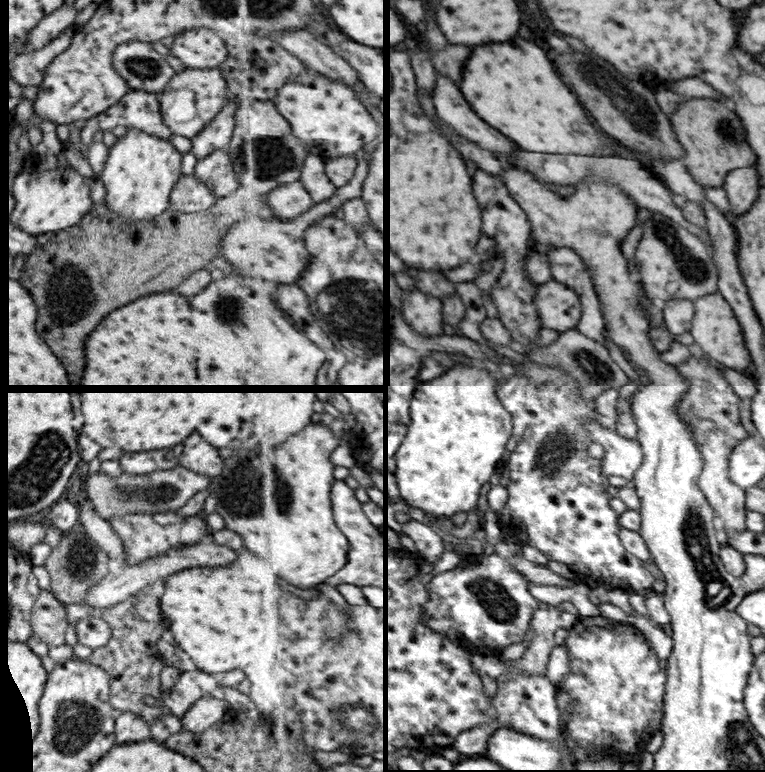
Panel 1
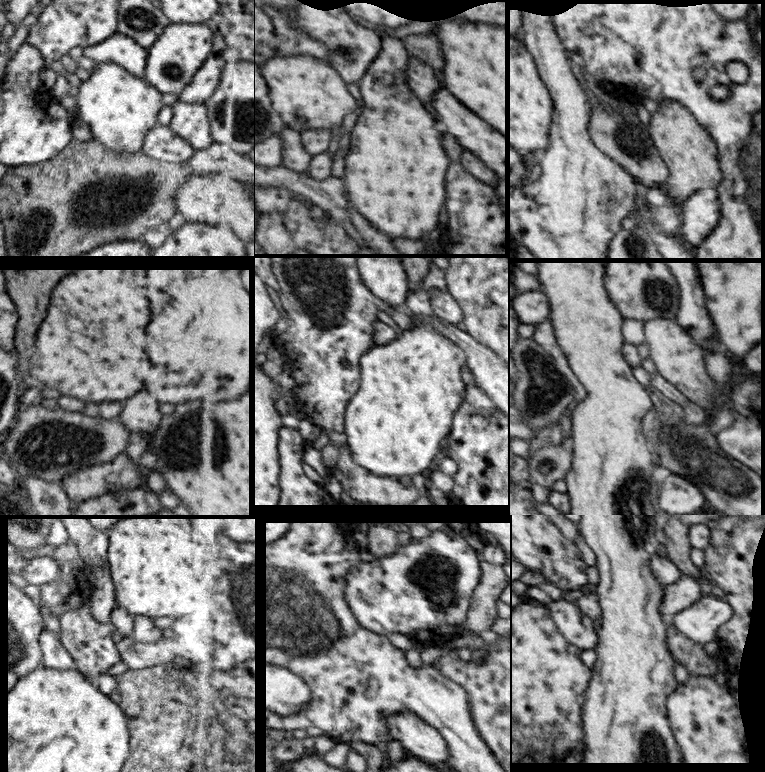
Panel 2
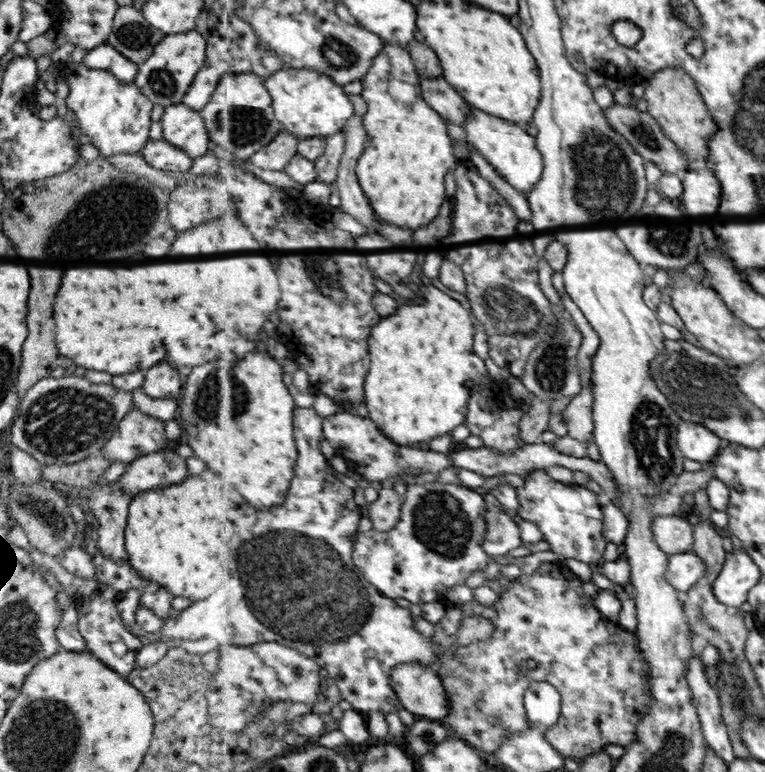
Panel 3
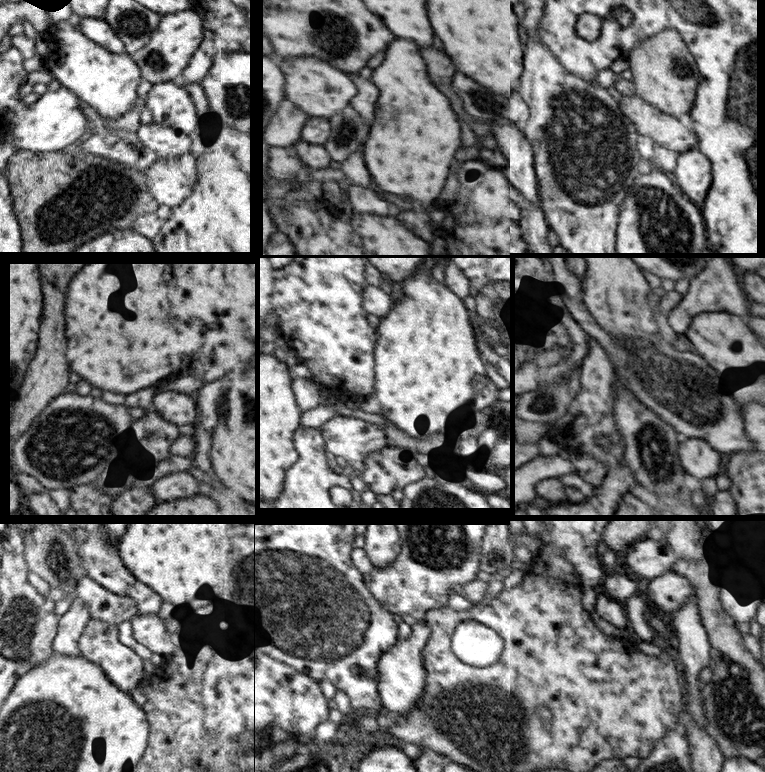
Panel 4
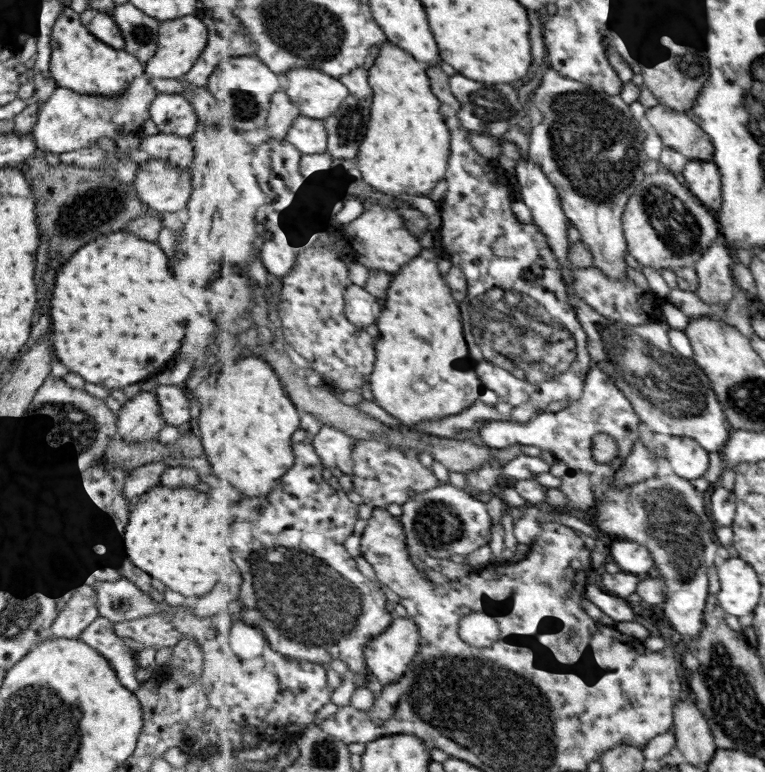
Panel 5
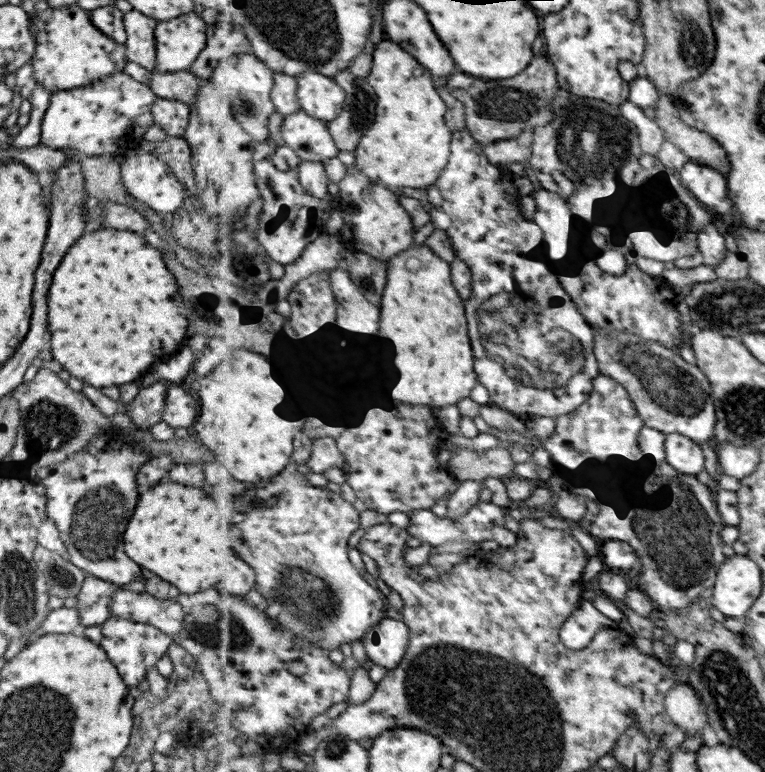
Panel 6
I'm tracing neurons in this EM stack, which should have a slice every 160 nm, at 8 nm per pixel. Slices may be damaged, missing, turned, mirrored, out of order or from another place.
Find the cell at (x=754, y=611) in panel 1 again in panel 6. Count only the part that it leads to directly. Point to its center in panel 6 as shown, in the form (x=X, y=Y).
(x=741, y=581)

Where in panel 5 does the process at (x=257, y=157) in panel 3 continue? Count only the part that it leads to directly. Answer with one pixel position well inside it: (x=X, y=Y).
(x=282, y=114)

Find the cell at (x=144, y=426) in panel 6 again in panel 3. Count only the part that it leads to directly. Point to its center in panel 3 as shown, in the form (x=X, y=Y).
(x=136, y=434)

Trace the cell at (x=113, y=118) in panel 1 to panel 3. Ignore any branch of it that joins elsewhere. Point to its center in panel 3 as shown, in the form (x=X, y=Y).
(x=104, y=58)

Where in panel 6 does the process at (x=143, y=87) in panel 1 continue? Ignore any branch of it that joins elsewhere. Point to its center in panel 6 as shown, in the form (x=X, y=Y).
(x=140, y=30)

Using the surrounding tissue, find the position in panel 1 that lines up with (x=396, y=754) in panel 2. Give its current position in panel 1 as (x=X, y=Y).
(x=474, y=762)

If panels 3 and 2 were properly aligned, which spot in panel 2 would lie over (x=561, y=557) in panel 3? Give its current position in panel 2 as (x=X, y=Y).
(x=540, y=586)

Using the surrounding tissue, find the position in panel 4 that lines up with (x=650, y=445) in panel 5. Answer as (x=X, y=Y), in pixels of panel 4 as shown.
(x=655, y=445)

